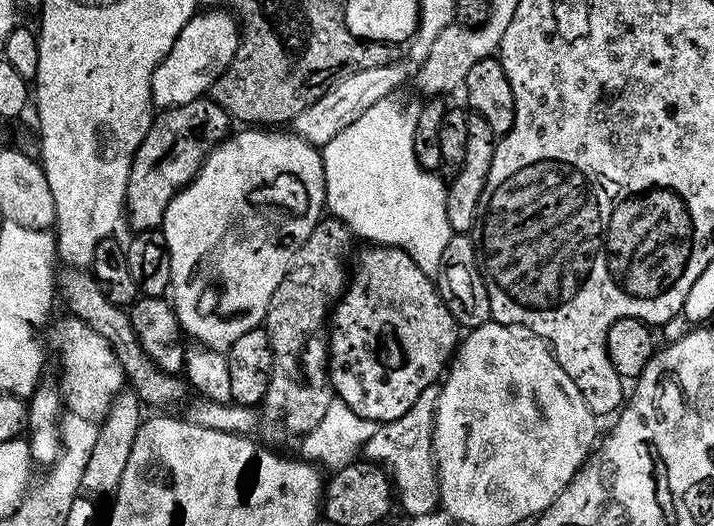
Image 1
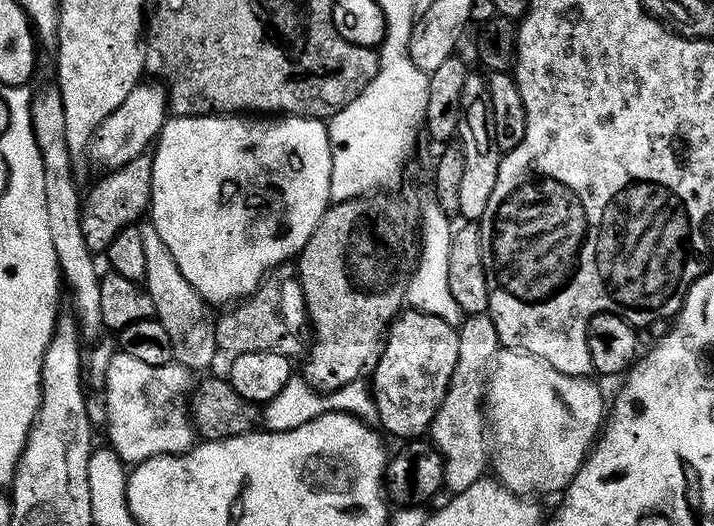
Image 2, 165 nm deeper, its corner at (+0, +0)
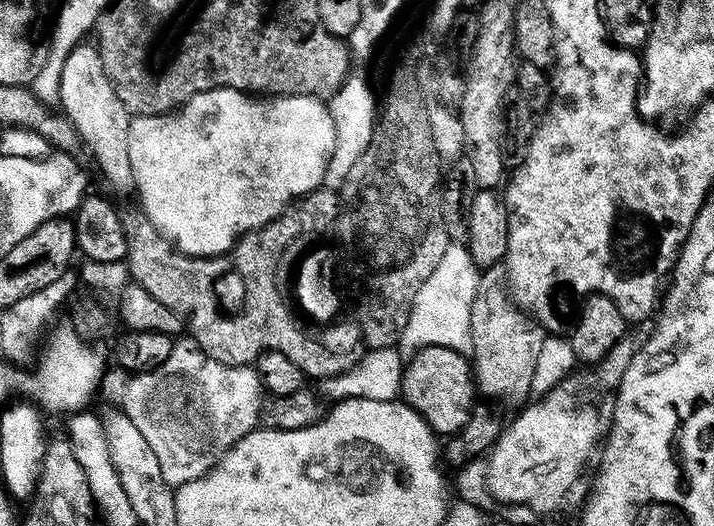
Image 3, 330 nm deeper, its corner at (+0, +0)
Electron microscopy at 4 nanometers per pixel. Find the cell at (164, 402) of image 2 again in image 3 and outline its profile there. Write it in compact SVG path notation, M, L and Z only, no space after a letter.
M191 342L173 343L170 358L149 372L137 372L124 386L122 410L138 426L146 446L154 450L158 466L162 466L162 478L173 486L194 482L206 473L229 452L246 434L260 424L260 409L263 408L266 393L252 366L226 366L214 362L197 344Z

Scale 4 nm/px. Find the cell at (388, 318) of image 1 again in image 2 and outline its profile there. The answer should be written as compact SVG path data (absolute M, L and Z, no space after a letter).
M401 311L388 327L382 358L378 358L378 366L370 377L379 427L389 437L397 436L400 442L423 437L432 427L432 419L438 414L438 406L442 406L442 398L446 398L457 362L458 331L454 325L442 322L442 318L434 318L434 314Z

